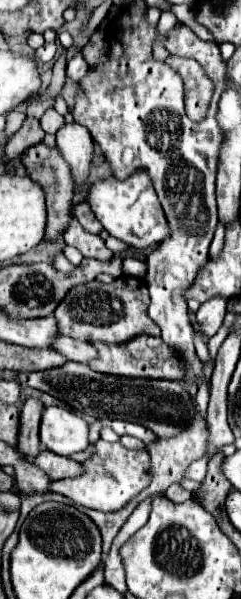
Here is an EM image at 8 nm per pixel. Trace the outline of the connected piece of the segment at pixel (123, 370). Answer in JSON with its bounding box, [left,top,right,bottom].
[89,334,181,380]

